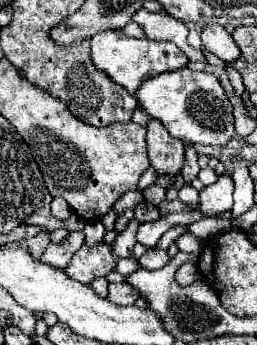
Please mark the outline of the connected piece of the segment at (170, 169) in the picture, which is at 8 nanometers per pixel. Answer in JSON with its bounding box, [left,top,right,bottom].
[147,118,183,176]

